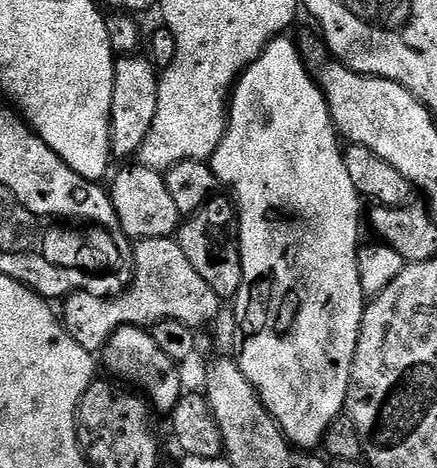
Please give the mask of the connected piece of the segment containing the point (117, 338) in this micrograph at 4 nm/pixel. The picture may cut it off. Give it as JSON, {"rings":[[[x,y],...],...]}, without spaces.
{"rings":[[[127,325],[114,331],[114,335],[110,335],[110,339],[102,350],[102,365],[113,373],[111,376],[117,382],[143,394],[157,414],[171,414],[172,408],[182,395],[180,373],[176,370],[179,369],[177,362],[170,360],[162,348],[158,347],[158,343],[152,338],[147,328]]]}

